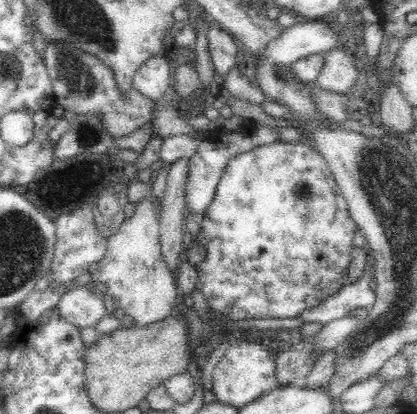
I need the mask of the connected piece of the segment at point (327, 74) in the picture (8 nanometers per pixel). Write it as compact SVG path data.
M347 45L324 51L323 67L317 76L315 86L332 93L347 95L354 89L357 70L354 57Z

